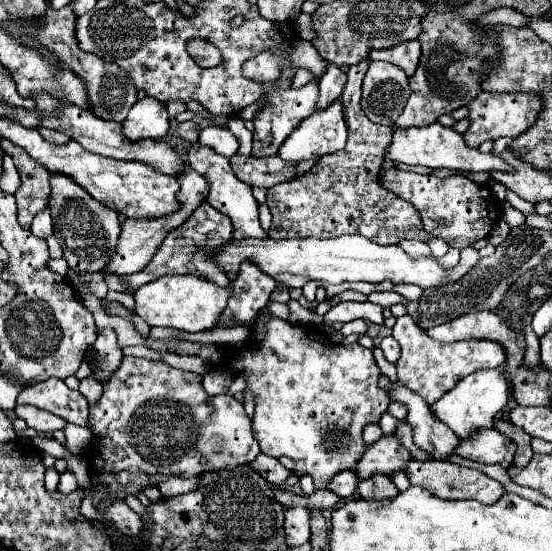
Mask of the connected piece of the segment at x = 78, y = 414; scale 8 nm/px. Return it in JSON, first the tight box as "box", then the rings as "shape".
{"box":[17,378,89,426],"shape":[[[57,378],[25,386],[17,396],[17,404],[29,404],[47,410],[55,416],[61,416],[71,424],[87,426],[89,406],[85,396],[79,390],[67,388],[67,384]]]}

